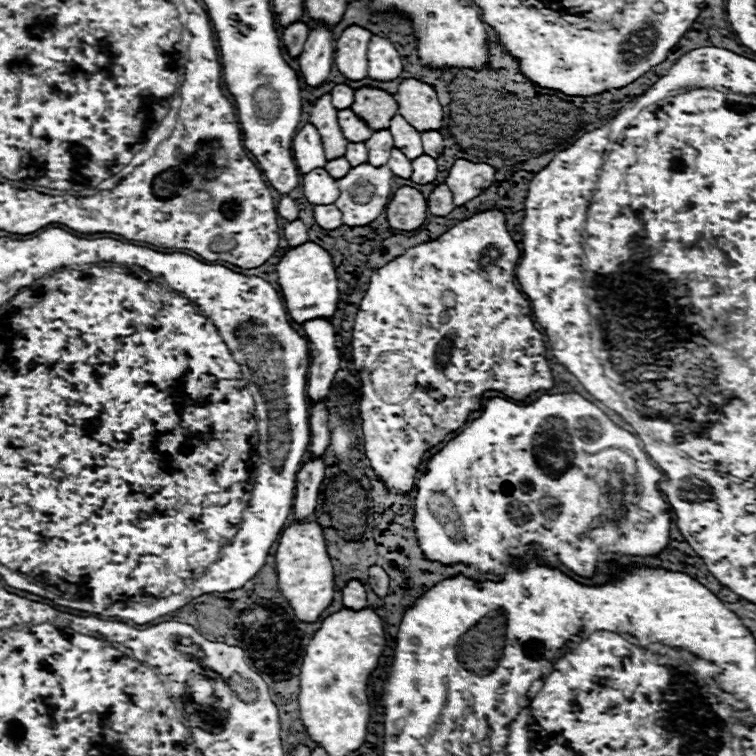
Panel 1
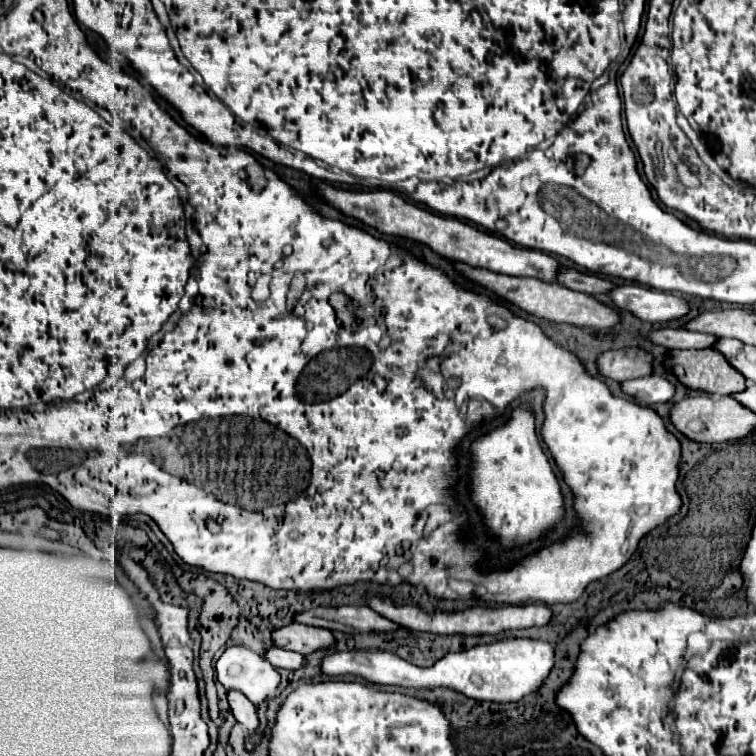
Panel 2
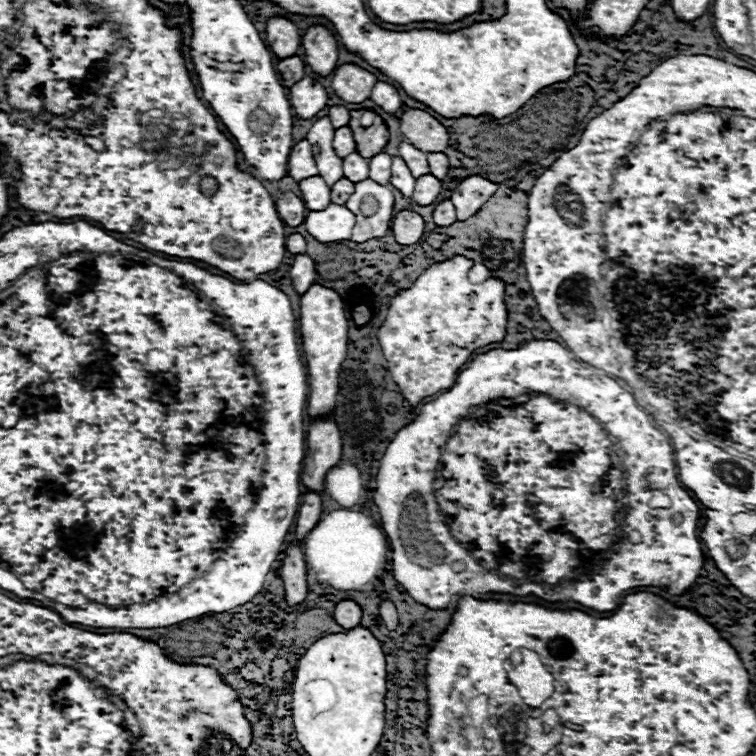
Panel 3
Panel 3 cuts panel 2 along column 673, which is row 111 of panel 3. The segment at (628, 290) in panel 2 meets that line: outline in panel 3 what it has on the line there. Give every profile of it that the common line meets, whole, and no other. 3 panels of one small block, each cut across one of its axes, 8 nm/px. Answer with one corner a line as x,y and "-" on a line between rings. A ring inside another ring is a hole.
304,78
300,80
300,84
294,84
290,88
290,104
298,118
304,120
314,118
320,110
324,110
326,100
328,100
326,90
320,86
320,82
312,78

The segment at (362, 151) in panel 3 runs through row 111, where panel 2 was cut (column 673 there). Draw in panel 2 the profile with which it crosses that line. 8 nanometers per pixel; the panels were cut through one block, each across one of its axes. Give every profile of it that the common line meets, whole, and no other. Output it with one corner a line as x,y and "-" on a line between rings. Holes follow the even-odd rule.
674,350
672,362
684,366
686,376
682,378
682,384
686,384
692,390
702,390
714,396
730,396
736,392
746,390
746,378
742,372
738,372
718,350

